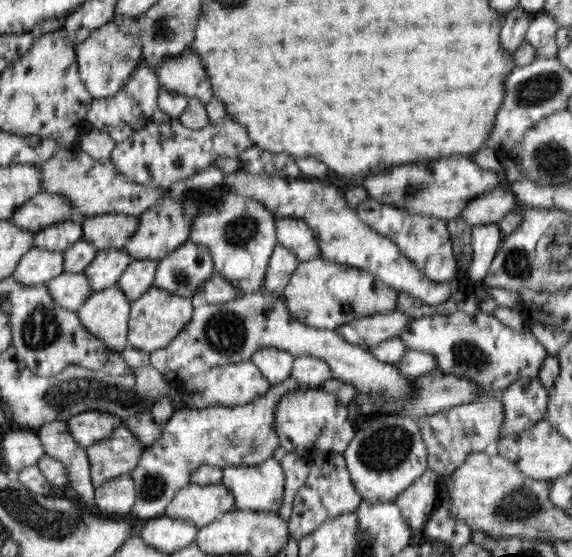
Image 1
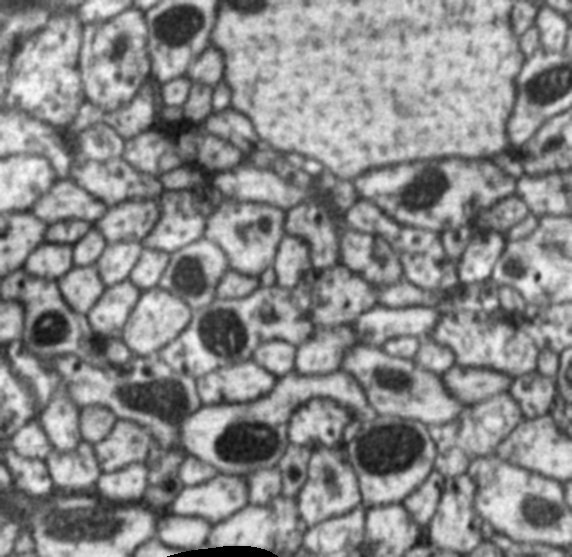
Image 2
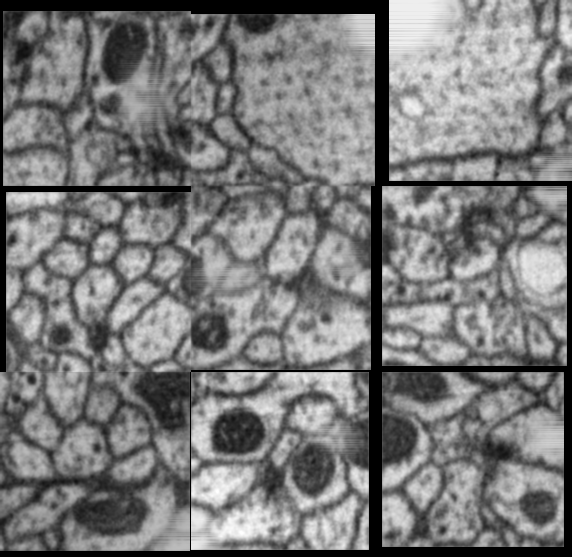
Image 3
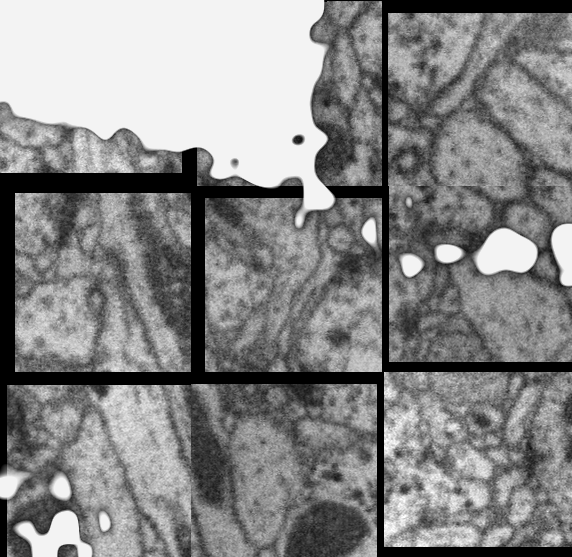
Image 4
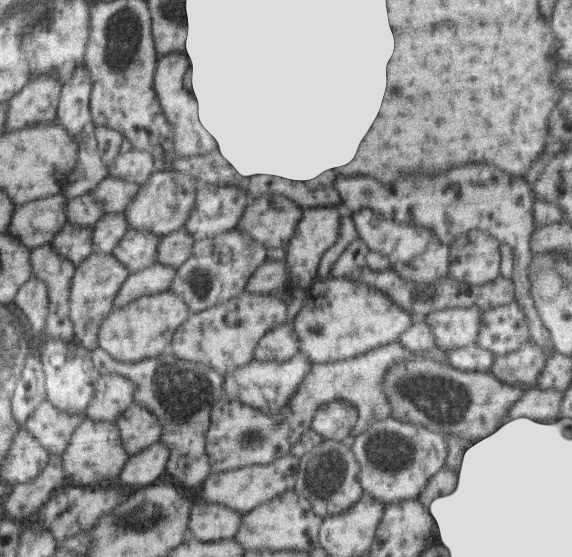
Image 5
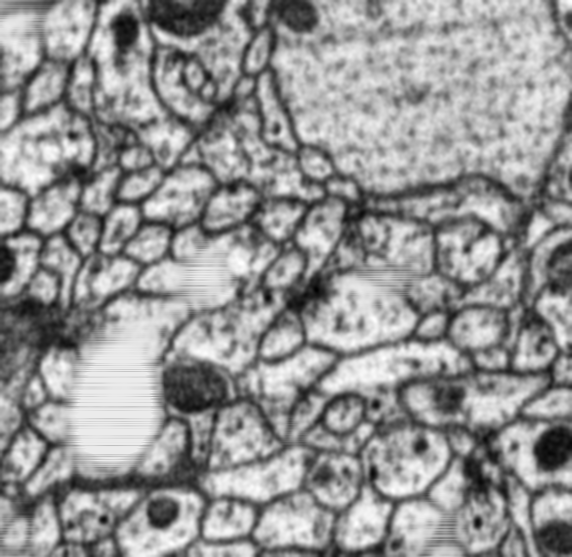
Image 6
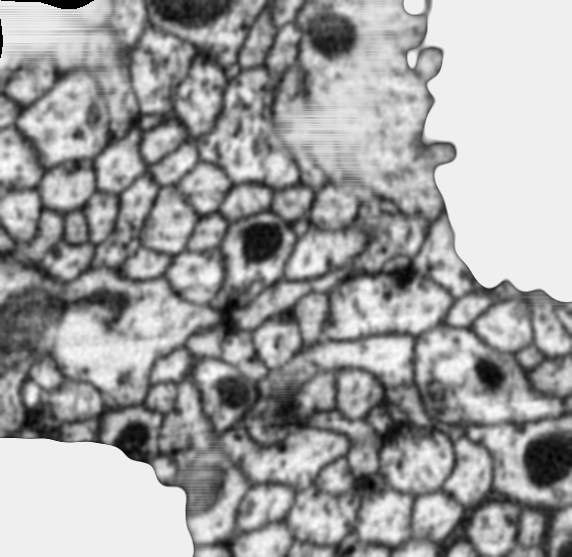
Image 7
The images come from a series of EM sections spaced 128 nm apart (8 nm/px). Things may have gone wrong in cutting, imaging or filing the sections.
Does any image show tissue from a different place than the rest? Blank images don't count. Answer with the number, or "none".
4

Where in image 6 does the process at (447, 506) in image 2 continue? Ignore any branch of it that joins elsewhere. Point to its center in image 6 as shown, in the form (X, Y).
(480, 527)

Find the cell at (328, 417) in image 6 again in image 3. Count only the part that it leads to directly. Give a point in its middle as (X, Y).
(312, 415)

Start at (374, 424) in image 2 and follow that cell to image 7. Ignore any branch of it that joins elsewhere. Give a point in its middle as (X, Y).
(416, 460)

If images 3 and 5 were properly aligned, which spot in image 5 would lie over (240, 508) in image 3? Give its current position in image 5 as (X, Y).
(253, 515)

